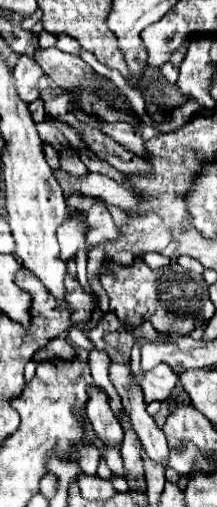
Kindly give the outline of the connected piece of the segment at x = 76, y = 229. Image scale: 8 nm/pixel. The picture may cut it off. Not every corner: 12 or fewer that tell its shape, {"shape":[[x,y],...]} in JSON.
{"shape":[[67,219],[59,227],[65,261],[85,245],[87,225]]}

